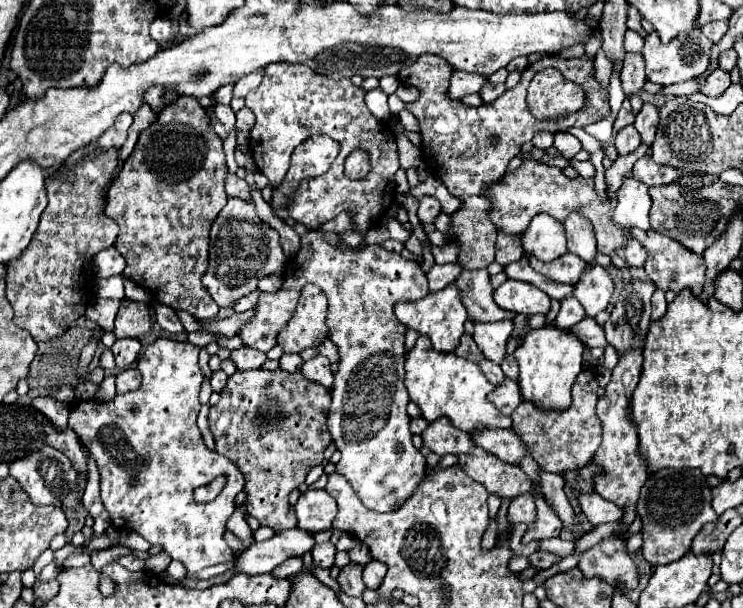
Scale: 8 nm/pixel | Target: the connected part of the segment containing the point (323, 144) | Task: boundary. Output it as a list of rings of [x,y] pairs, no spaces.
[[[311,136],[291,156],[291,168],[279,188],[273,190],[271,208],[287,208],[287,200],[299,188],[301,180],[323,176],[339,154],[339,144],[329,136]]]

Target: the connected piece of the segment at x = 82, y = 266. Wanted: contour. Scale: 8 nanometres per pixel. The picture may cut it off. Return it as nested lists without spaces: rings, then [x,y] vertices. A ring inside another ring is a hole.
[[[111,150],[111,154],[99,154],[99,158],[87,158],[83,166],[77,166],[75,172],[70,174],[57,174],[47,176],[47,196],[49,204],[41,214],[39,228],[35,236],[31,238],[29,246],[23,250],[23,254],[7,264],[7,300],[11,302],[15,310],[15,326],[27,330],[35,342],[47,342],[49,338],[61,336],[71,322],[83,316],[85,308],[93,302],[93,256],[113,246],[119,226],[103,214],[103,202],[101,194],[109,182],[109,176],[113,174],[117,166],[117,150]]]

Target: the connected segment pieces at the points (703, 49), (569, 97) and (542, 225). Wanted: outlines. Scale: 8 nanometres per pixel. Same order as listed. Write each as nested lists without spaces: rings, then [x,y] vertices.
[[[699,28],[691,30],[689,34],[679,34],[679,38],[675,38],[669,44],[663,44],[659,40],[657,32],[651,32],[645,38],[645,46],[641,50],[641,54],[645,58],[645,66],[647,66],[647,80],[655,82],[655,84],[677,84],[677,82],[685,82],[685,80],[701,76],[709,66],[707,50],[711,46],[713,46],[713,42],[709,38],[705,38]]]
[[[557,68],[541,70],[529,84],[527,104],[537,118],[555,118],[585,106],[583,86],[567,80]]]
[[[537,214],[529,228],[523,232],[523,248],[527,254],[537,256],[539,260],[555,260],[563,252],[565,246],[565,230],[563,224],[547,214]]]

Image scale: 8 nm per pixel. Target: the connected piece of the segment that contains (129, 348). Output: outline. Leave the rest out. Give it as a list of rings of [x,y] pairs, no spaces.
[[[119,338],[115,340],[113,344],[113,354],[115,354],[115,360],[117,360],[117,368],[127,368],[129,364],[133,364],[139,356],[139,350],[141,350],[141,342],[137,338]]]

